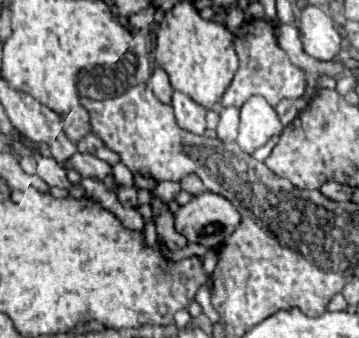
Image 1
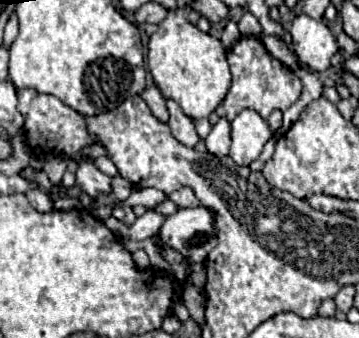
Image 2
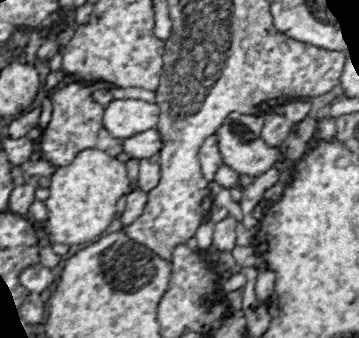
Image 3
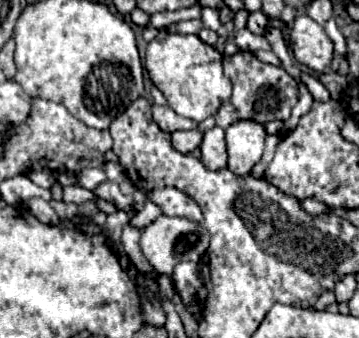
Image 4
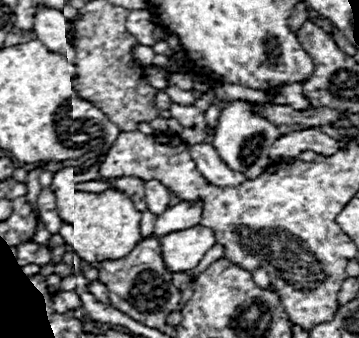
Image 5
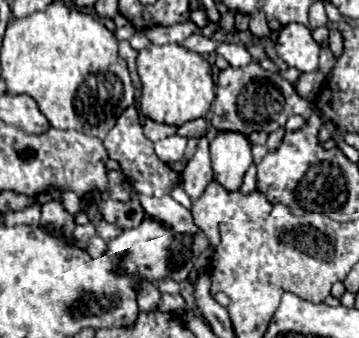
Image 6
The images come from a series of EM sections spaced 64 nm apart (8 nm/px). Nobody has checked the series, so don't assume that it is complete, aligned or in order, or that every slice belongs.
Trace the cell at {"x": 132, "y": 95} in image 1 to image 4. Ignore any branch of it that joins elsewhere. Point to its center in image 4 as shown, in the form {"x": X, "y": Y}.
{"x": 265, "y": 250}

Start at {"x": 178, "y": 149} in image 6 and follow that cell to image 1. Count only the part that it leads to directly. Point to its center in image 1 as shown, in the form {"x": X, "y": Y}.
{"x": 192, "y": 117}

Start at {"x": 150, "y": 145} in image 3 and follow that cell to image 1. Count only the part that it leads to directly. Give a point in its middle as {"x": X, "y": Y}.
{"x": 228, "y": 131}

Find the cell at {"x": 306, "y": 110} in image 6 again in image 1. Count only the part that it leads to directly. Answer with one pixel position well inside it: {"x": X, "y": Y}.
{"x": 265, "y": 70}

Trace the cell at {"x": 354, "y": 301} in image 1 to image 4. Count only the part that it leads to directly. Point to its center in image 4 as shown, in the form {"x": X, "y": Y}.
{"x": 345, "y": 291}

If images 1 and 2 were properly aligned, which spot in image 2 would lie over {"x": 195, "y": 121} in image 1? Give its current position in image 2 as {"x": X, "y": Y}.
{"x": 188, "y": 130}

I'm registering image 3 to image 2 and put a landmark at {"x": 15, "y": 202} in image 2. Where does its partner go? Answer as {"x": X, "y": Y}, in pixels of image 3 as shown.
{"x": 269, "y": 311}

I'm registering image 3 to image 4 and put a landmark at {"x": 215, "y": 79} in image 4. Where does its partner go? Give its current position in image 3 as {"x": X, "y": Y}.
{"x": 83, "y": 168}

